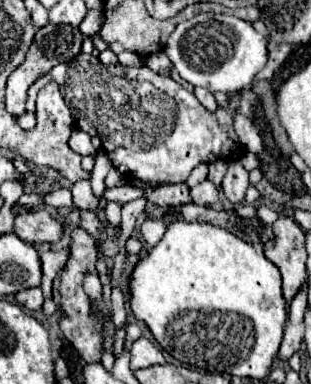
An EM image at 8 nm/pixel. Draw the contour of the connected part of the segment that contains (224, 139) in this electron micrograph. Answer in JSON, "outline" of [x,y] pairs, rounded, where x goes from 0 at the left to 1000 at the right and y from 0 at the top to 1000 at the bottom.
{"outline":[[[260,135],[228,161],[177,172],[177,182],[100,224],[87,292],[113,292],[119,240],[151,214],[190,219],[241,328],[293,354],[318,354],[338,401],[408,469],[447,464],[466,474],[569,479],[595,474],[640,427],[762,417],[781,385],[749,339],[749,302],[781,297],[814,313],[826,276],[826,245],[814,234],[775,234],[762,255],[730,260],[743,276],[704,276],[691,292],[672,292],[621,240],[595,234],[550,198],[524,198],[473,172],[338,172],[318,151]]]}

